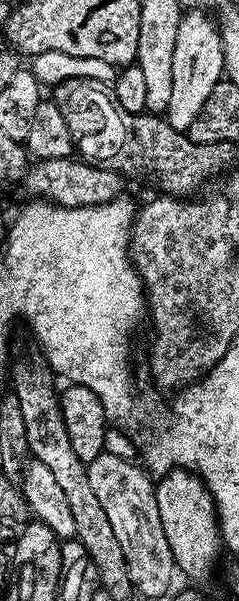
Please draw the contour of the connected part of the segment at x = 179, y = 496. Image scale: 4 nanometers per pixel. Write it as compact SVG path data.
M177 467L170 472L163 474L155 482L156 498L158 499L158 511L162 519L162 531L166 531L166 539L172 548L172 554L176 560L177 570L181 574L185 573L189 577L189 582L200 583L196 581L204 581L216 569L216 560L220 557L220 549L222 553L222 538L220 535L220 519L216 515L216 503L210 491L204 485L204 481L198 473L192 472L190 469Z

